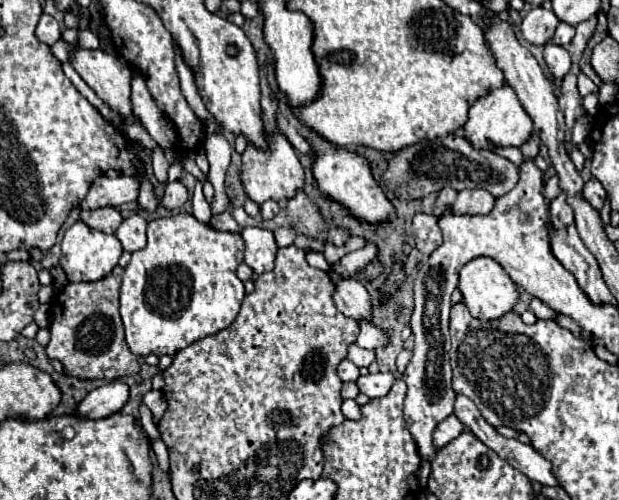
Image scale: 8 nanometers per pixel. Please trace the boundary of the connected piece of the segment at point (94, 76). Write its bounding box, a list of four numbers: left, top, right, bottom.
[60,28,136,122]

